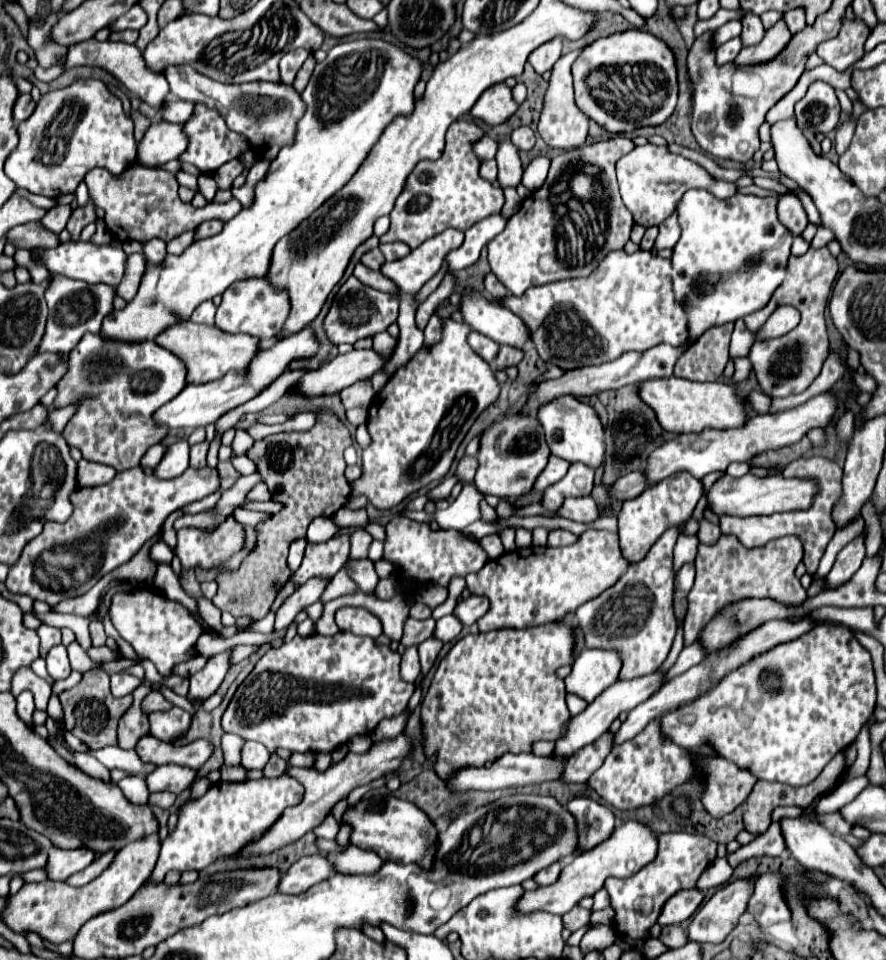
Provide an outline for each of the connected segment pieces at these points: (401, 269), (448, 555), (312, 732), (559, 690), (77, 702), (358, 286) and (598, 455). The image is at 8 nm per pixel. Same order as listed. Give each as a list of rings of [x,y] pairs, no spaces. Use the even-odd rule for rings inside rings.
[[[446,229],[415,247],[407,257],[385,263],[381,273],[389,277],[403,293],[417,293],[433,275],[439,273],[446,254],[464,241],[464,232]]]
[[[395,515],[387,523],[383,545],[383,557],[399,569],[399,581],[413,585],[433,581],[447,587],[453,577],[467,577],[469,573],[483,569],[483,565],[489,561],[489,555],[483,551],[479,541],[469,539],[455,529],[433,531],[429,523],[419,523],[401,515]]]
[[[343,631],[333,637],[295,635],[281,649],[269,649],[259,659],[227,705],[221,717],[221,727],[225,733],[239,735],[245,741],[263,743],[271,755],[277,749],[331,753],[335,747],[345,745],[351,737],[371,733],[379,721],[399,715],[407,707],[415,685],[401,681],[399,663],[399,653],[393,653],[387,645],[375,645],[371,637],[359,637]]]
[[[567,615],[565,619],[561,619],[559,623],[549,623],[549,625],[541,625],[541,627],[531,627],[531,629],[499,629],[499,631],[487,631],[487,633],[477,633],[477,635],[465,635],[463,639],[459,639],[451,651],[443,657],[443,661],[439,663],[435,677],[431,681],[431,687],[421,703],[421,721],[425,727],[425,755],[431,757],[433,753],[437,753],[439,761],[435,765],[435,773],[441,779],[447,779],[449,773],[453,773],[459,767],[467,767],[467,765],[485,765],[487,761],[495,761],[499,759],[503,753],[529,753],[531,751],[531,743],[535,741],[557,741],[561,737],[561,729],[563,725],[571,719],[571,713],[567,709],[565,703],[565,685],[563,679],[559,679],[555,675],[555,671],[563,665],[571,665],[573,663],[573,625],[575,625],[575,615]]]
[[[91,669],[83,675],[83,681],[73,689],[67,689],[59,695],[63,713],[65,713],[65,727],[77,739],[81,739],[91,749],[101,749],[107,745],[117,743],[117,721],[131,705],[131,695],[115,699],[109,691],[109,675],[103,669]]]
[[[351,275],[333,297],[331,309],[337,309],[337,311],[329,311],[329,315],[323,319],[323,329],[329,341],[335,345],[355,343],[363,337],[373,337],[397,321],[399,303],[401,303],[401,293],[395,293],[395,297],[387,297],[387,293],[379,293],[369,285],[363,285],[357,277]]]
[[[557,397],[555,401],[549,401],[547,405],[543,405],[537,417],[545,429],[545,441],[553,455],[567,459],[569,463],[581,461],[591,469],[603,467],[605,435],[603,435],[603,425],[591,405],[581,403],[575,397]]]

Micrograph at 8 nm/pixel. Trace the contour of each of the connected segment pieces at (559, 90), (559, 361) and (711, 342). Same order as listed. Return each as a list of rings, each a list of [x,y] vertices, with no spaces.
[[[587,45],[575,49],[573,53],[563,55],[553,65],[553,75],[549,79],[549,89],[545,93],[545,109],[543,109],[541,121],[539,121],[539,135],[551,147],[563,147],[563,149],[579,147],[587,139],[587,115],[583,111],[579,111],[573,101],[573,81],[571,81],[571,65],[579,57],[579,53],[583,53],[585,47]]]
[[[613,251],[589,277],[527,289],[523,297],[509,293],[503,297],[503,301],[499,301],[499,305],[507,307],[525,321],[541,359],[559,365],[561,369],[601,365],[613,361],[625,351],[645,351],[659,343],[683,345],[687,341],[687,315],[675,301],[671,289],[671,263],[653,251],[637,251],[633,255],[627,255],[625,251]]]
[[[733,323],[709,329],[691,349],[675,363],[675,377],[693,381],[717,381],[729,359],[729,339]]]

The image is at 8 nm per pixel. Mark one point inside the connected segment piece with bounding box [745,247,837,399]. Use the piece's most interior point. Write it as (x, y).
(793, 360)

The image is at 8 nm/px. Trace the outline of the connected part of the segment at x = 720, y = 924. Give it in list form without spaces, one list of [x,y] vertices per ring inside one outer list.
[[[757,875],[737,879],[717,889],[713,897],[691,917],[687,929],[689,941],[723,943],[725,937],[735,929],[739,917],[747,911],[747,901],[751,899],[755,881]]]

